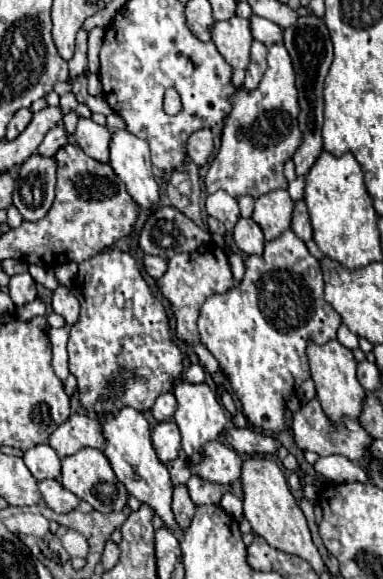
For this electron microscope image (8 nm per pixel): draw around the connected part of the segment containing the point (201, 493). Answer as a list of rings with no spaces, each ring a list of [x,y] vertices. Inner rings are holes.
[[[191,476],[185,486],[187,486],[187,492],[189,492],[189,496],[191,496],[191,500],[193,500],[195,506],[219,504],[219,500],[221,500],[221,496],[223,496],[225,492],[233,492],[233,494],[237,494],[239,498],[243,496],[243,492],[241,492],[241,488],[239,488],[239,480],[237,480],[231,488],[219,488],[217,484],[207,484],[205,480],[199,480],[199,476]]]

